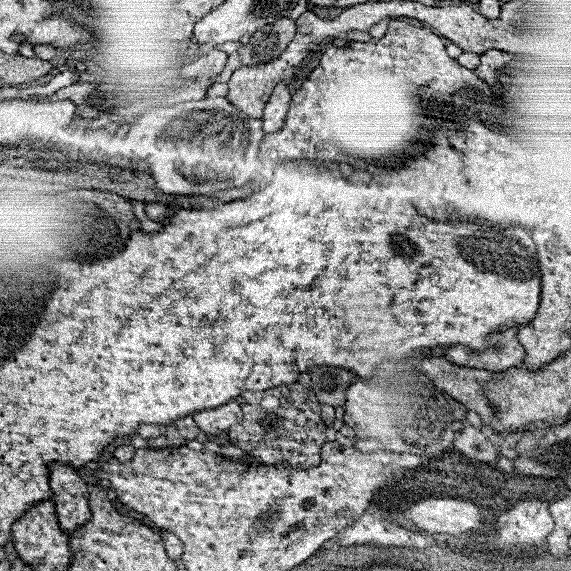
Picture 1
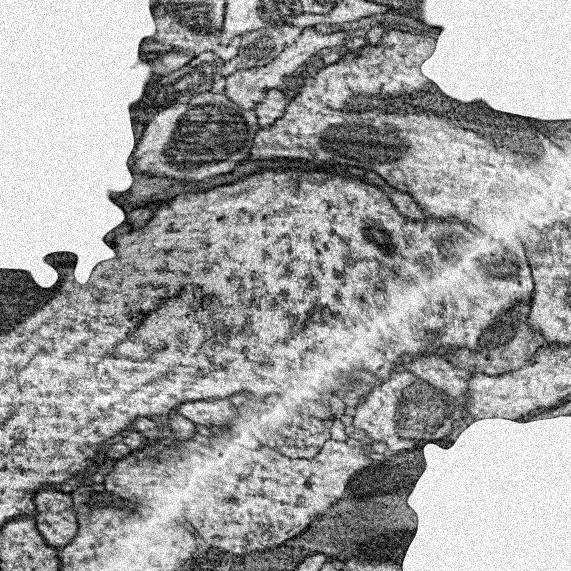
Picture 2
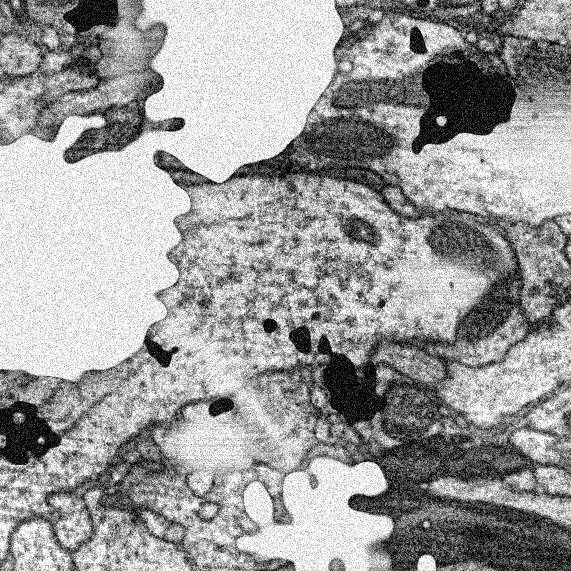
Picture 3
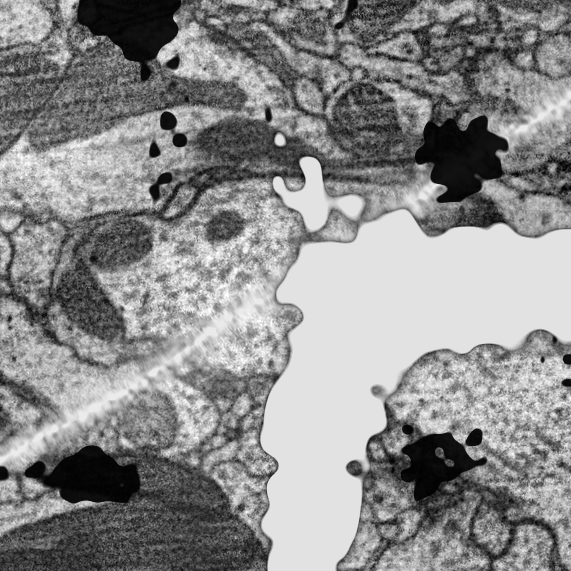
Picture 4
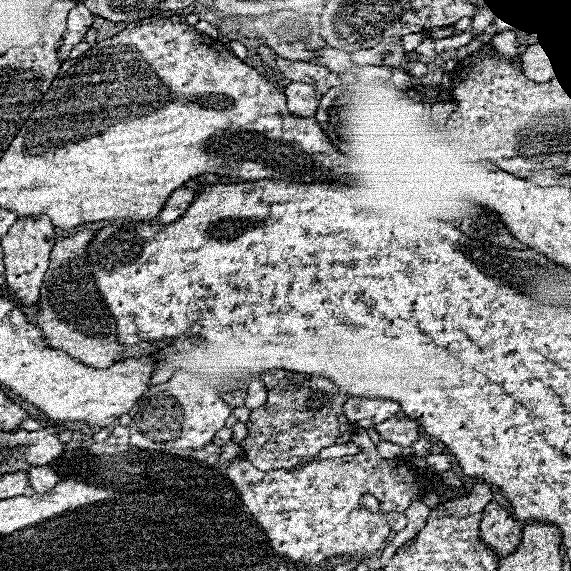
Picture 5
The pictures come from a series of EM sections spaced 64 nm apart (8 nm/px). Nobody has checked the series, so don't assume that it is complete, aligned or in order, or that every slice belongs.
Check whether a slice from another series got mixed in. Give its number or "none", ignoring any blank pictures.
none

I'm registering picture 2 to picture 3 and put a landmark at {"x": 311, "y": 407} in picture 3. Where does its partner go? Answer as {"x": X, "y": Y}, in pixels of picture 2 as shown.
{"x": 327, "y": 410}

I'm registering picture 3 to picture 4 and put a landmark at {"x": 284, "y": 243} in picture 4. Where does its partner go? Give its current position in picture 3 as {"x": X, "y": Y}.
{"x": 292, "y": 242}

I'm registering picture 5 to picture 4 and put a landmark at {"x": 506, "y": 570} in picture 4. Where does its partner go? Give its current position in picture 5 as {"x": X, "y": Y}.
{"x": 515, "y": 564}

